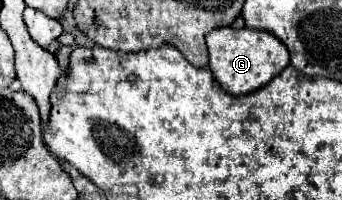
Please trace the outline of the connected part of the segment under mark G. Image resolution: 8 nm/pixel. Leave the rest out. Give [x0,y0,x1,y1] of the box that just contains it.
[206,28,290,94]

